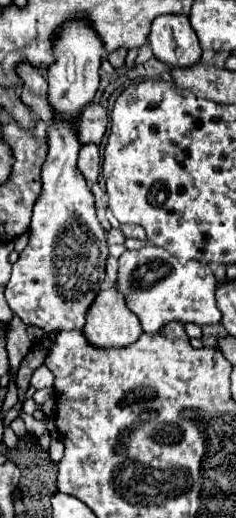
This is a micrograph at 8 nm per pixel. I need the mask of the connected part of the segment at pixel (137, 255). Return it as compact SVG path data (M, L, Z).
M144 247L140 251L124 251L118 259L118 283L116 289L124 293L130 309L140 317L142 329L146 333L158 333L168 321L212 325L220 321L220 311L216 307L214 291L216 279L212 269L202 261L178 261L162 247Z

